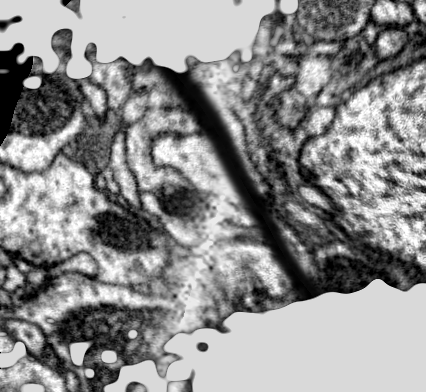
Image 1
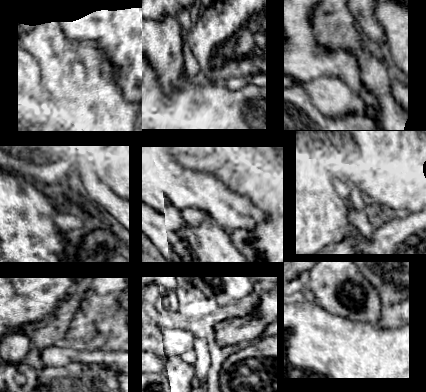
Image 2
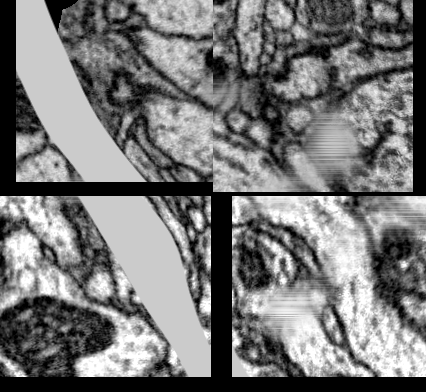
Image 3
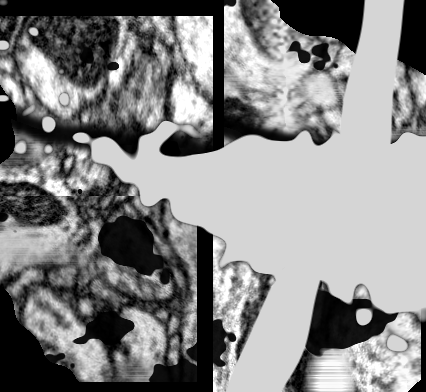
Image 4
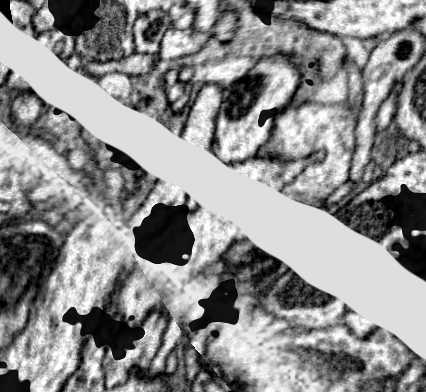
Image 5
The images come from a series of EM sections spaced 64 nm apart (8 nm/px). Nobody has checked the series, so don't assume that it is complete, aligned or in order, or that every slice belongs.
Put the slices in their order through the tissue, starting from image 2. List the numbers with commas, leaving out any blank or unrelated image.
2, 5, 1, 4, 3

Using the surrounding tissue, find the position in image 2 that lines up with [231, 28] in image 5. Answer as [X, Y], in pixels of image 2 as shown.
[205, 345]

